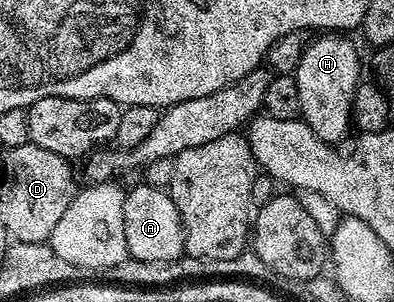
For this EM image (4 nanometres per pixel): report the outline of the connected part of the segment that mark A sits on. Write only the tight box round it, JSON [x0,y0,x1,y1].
[123,183,186,263]

